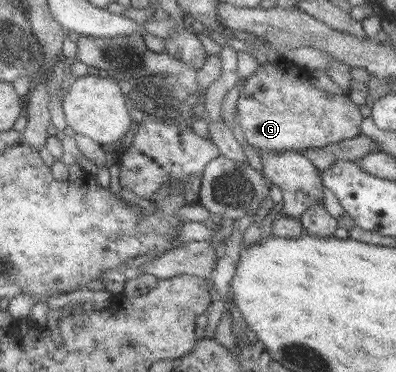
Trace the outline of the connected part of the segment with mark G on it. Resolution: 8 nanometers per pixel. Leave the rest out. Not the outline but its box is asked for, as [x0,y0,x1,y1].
[236,60,362,152]

